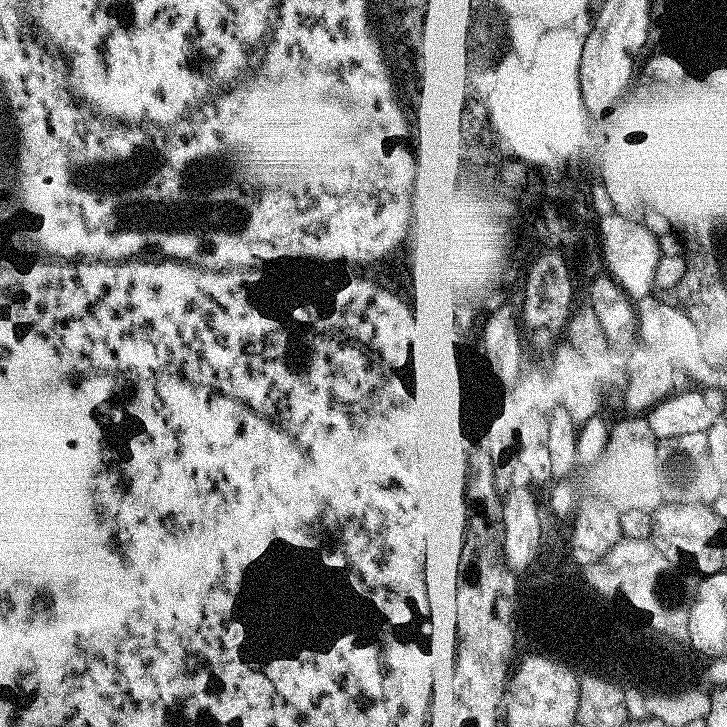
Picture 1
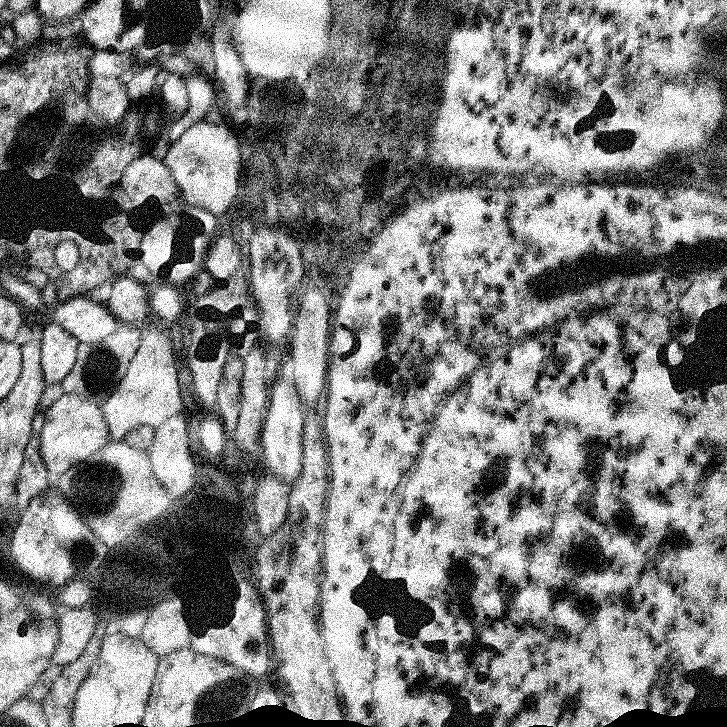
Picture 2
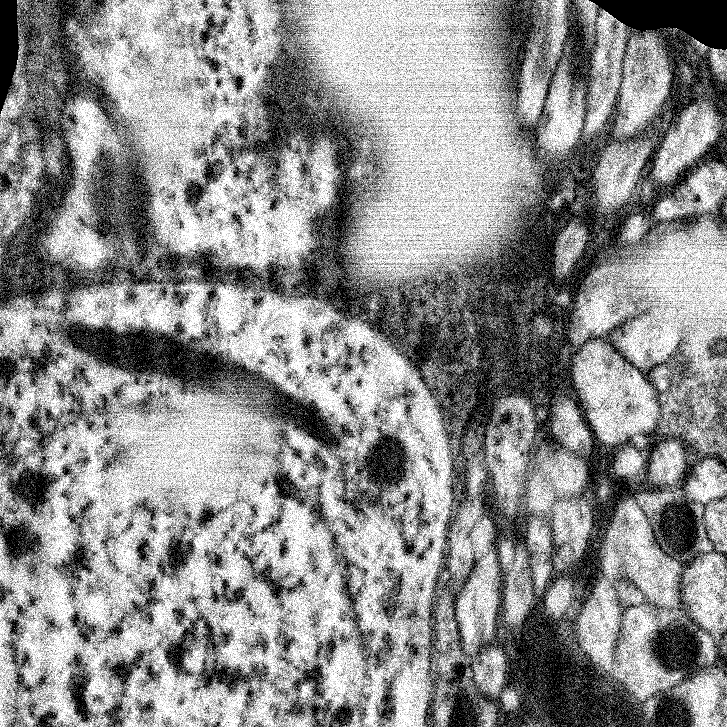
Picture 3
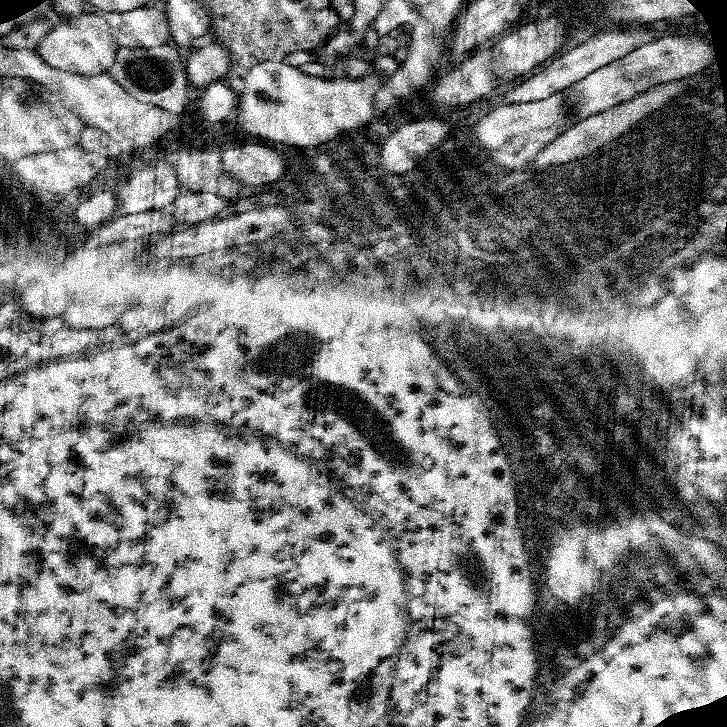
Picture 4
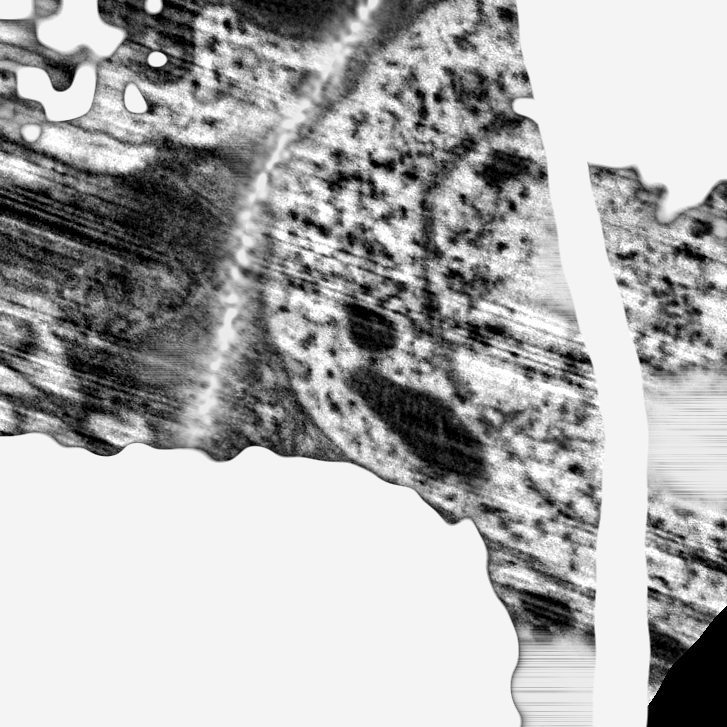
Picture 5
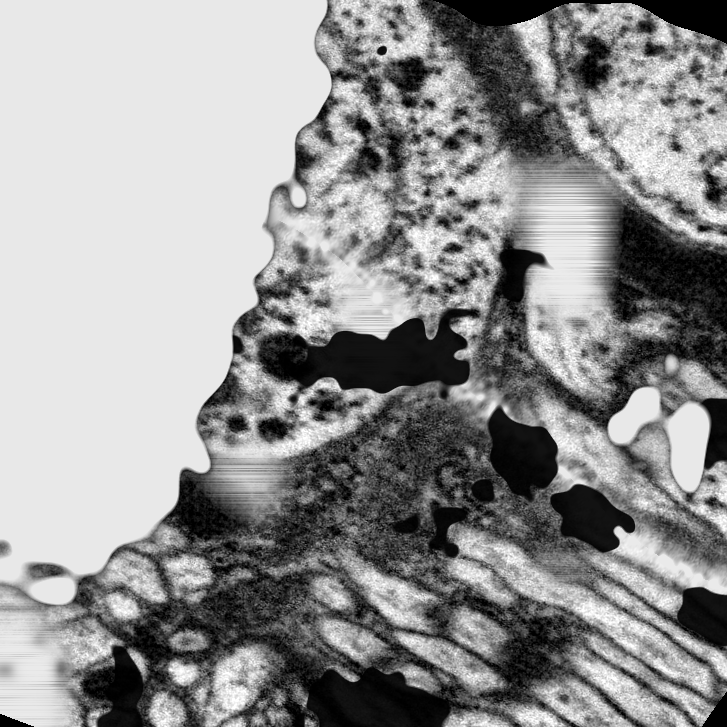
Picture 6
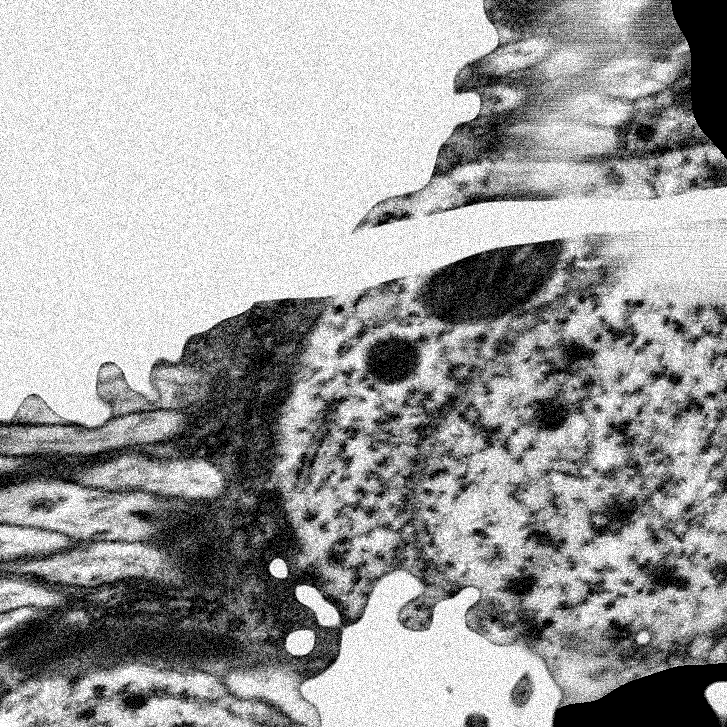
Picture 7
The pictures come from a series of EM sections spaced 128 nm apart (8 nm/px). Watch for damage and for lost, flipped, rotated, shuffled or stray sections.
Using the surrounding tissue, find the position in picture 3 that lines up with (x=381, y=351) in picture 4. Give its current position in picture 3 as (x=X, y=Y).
(x=367, y=386)

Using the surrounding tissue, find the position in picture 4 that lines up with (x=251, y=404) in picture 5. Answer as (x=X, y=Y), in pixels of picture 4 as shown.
(x=314, y=252)

